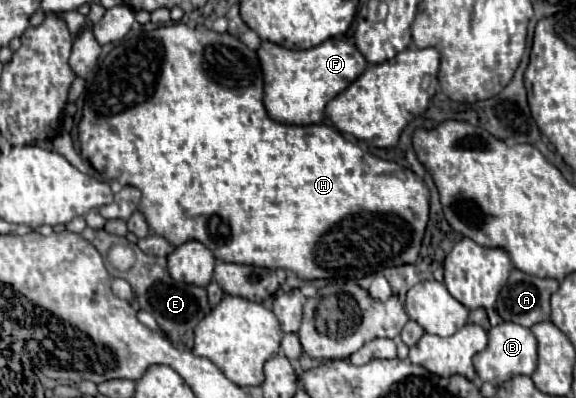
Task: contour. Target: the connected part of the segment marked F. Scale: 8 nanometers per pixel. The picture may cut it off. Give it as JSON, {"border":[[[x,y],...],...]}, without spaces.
{"border":[[[344,37],[329,38],[321,46],[309,50],[285,50],[273,42],[261,42],[257,54],[265,80],[263,104],[269,116],[277,122],[297,126],[321,124],[327,102],[341,94],[367,68],[363,54]]]}

